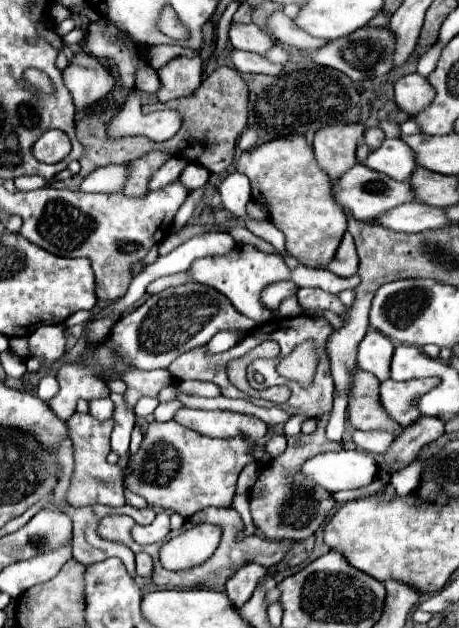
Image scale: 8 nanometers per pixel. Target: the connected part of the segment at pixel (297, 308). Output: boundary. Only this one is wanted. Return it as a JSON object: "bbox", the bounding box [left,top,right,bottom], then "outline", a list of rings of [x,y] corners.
{"bbox":[277,295,303,318],"outline":[[[296,295],[284,300],[277,309],[280,318],[292,318],[301,315],[302,312],[303,308],[298,304]]]}

